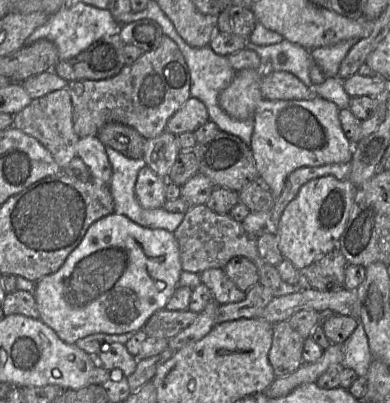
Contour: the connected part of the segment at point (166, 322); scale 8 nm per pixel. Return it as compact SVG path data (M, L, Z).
M161 309L156 311L142 327L142 330L153 338L171 339L188 327L198 313L190 310L170 311Z

